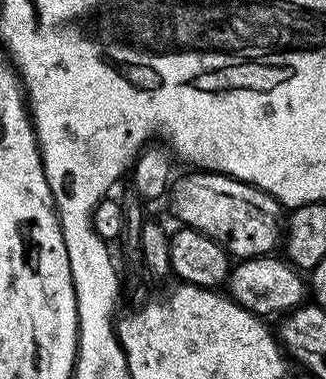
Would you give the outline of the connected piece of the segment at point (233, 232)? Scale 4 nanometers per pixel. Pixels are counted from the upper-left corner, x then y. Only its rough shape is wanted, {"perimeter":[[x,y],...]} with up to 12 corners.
{"perimeter":[[217,173],[175,178],[178,223],[235,260],[279,250],[284,208]]}

